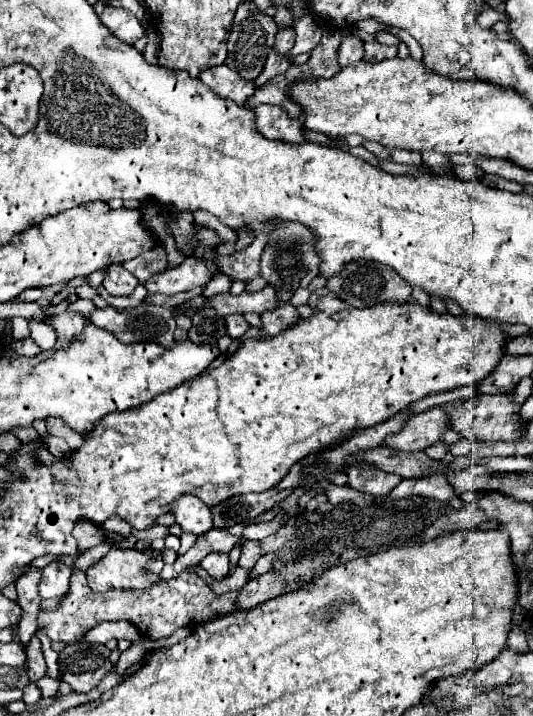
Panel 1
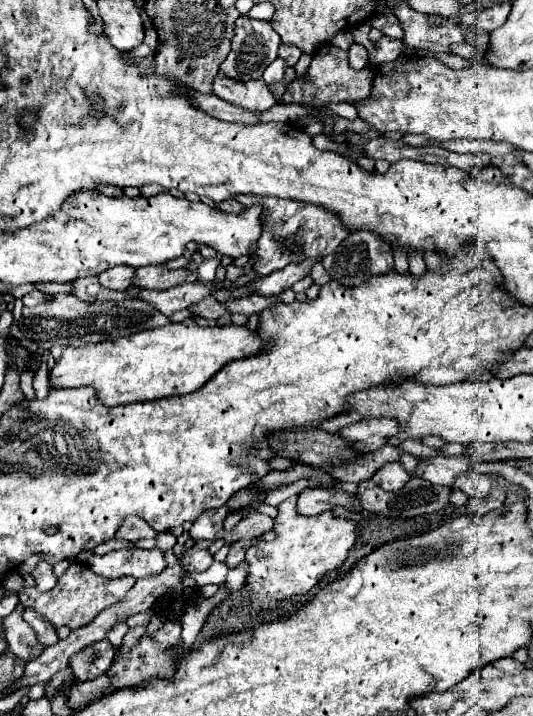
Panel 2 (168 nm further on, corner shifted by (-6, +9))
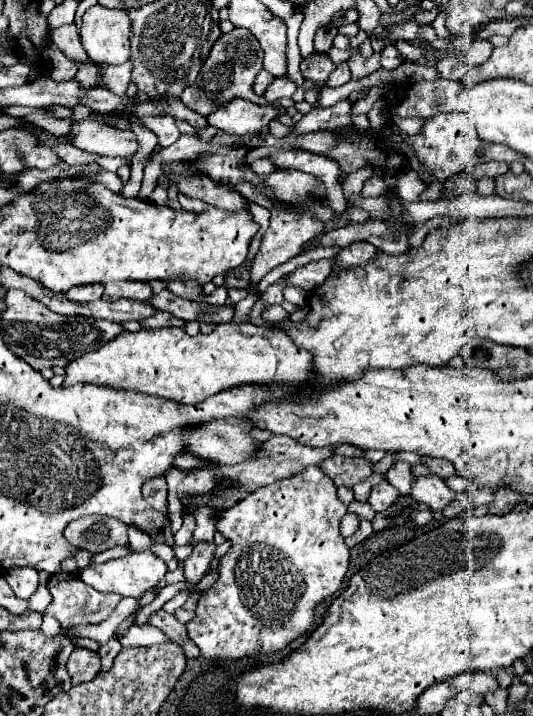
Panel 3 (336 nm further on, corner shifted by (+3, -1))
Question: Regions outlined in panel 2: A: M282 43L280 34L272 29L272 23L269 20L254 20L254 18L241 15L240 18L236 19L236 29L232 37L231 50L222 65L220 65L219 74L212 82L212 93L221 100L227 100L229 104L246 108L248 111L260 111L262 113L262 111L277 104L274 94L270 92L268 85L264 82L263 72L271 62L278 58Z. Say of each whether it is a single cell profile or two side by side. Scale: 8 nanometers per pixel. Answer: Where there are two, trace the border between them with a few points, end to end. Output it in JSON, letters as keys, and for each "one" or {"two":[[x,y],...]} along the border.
{"A":{"two":[[219,74],[233,79],[262,79]]}}

